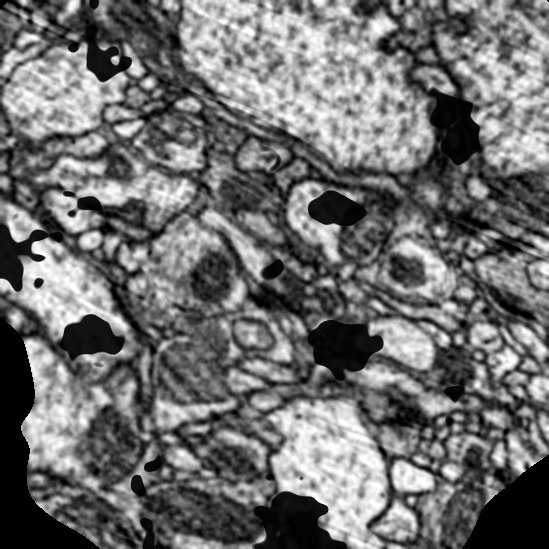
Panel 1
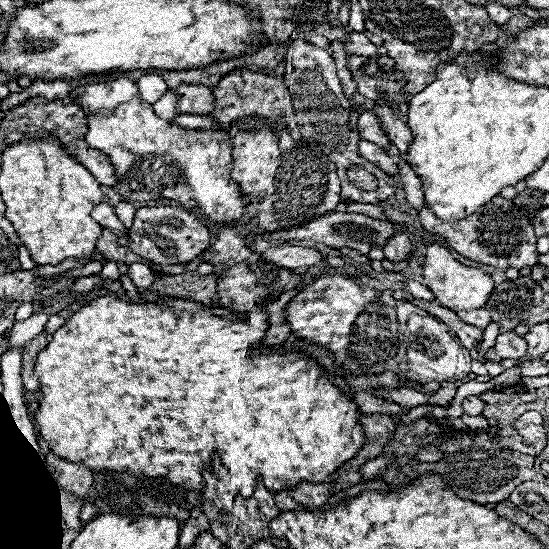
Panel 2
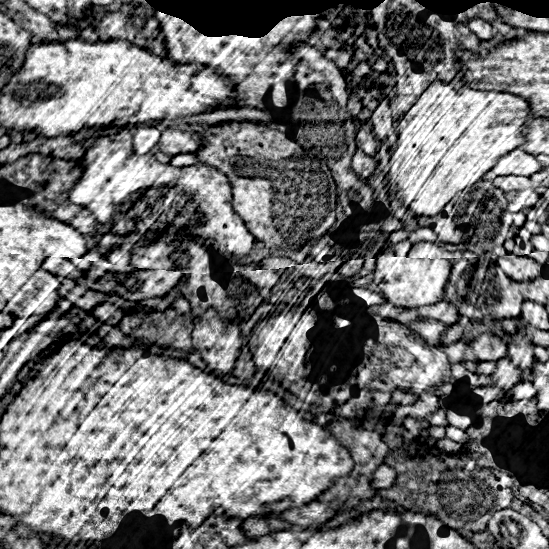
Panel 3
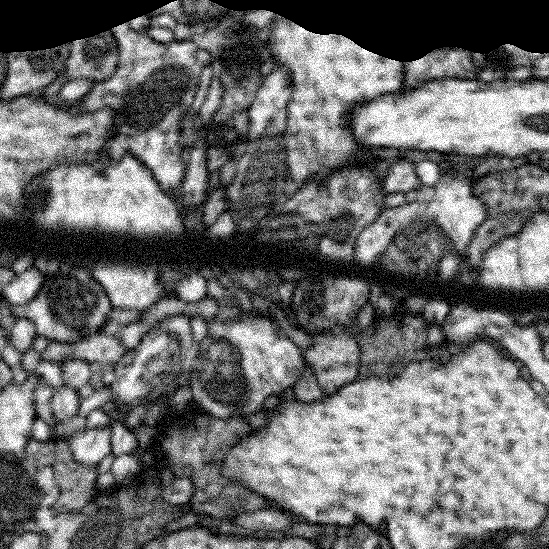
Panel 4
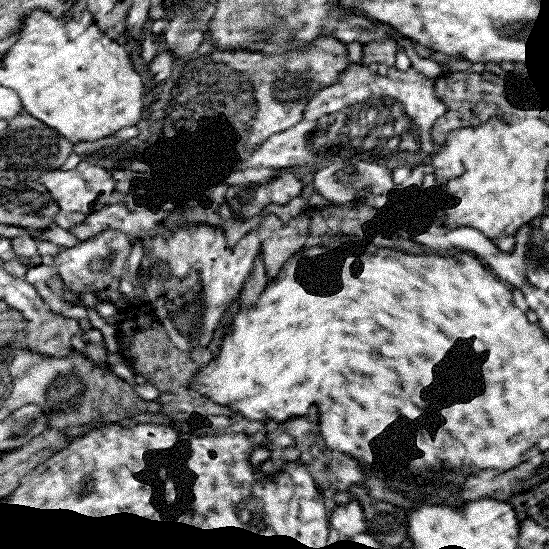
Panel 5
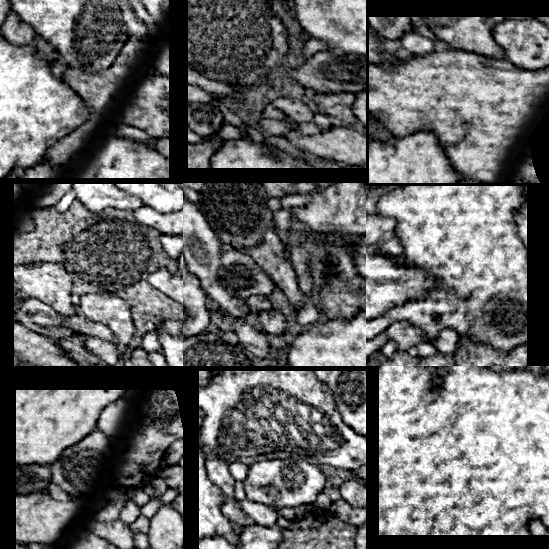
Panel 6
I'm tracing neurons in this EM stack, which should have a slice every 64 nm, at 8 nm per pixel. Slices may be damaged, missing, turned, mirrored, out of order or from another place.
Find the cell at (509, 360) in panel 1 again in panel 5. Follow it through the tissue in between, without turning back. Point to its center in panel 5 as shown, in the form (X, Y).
(24, 296)

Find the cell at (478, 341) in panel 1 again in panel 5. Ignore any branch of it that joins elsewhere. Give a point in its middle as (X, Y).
(26, 247)

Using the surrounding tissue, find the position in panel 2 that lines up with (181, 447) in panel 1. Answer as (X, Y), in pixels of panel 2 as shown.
(349, 52)

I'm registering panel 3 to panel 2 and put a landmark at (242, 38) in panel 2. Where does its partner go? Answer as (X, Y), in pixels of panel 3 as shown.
(235, 96)

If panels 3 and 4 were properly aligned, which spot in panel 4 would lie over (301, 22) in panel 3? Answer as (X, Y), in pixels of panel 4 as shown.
(275, 56)

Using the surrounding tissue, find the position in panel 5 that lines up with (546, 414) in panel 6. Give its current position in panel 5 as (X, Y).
(295, 302)

